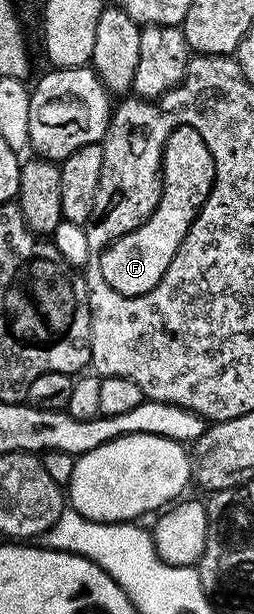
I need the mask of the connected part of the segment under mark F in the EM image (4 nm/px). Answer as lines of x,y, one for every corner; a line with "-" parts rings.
191,125
174,128
163,148
158,204
137,229
115,239
101,253
100,273
116,293
123,297
141,297
162,280
198,210
205,204
214,176
215,160
201,132

